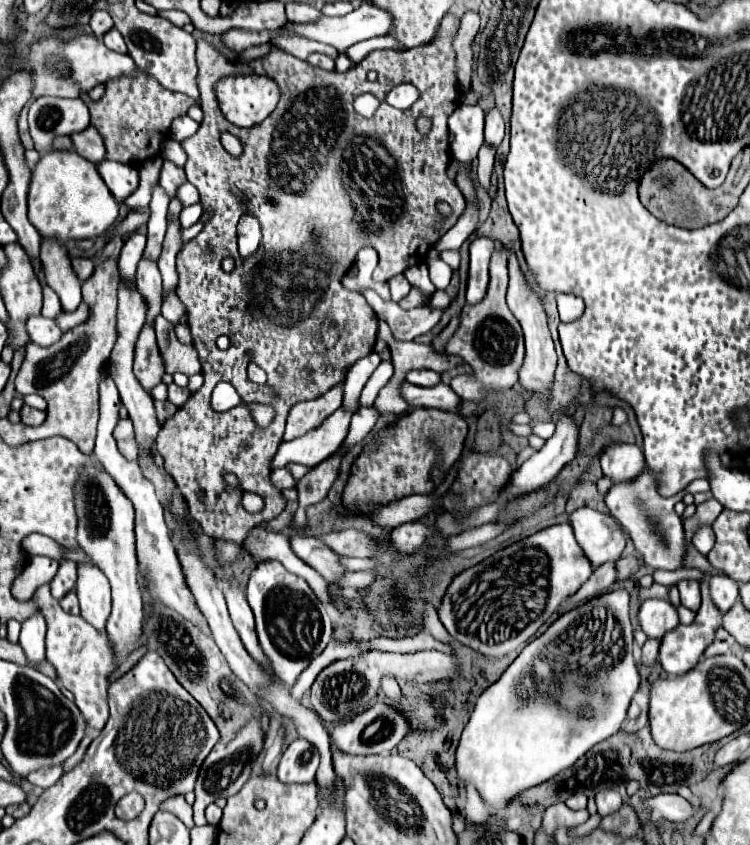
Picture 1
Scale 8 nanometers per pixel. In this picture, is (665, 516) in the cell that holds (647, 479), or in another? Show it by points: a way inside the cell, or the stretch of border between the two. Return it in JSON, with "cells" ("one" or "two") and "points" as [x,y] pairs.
{"cells":"one","points":[[649,498]]}

